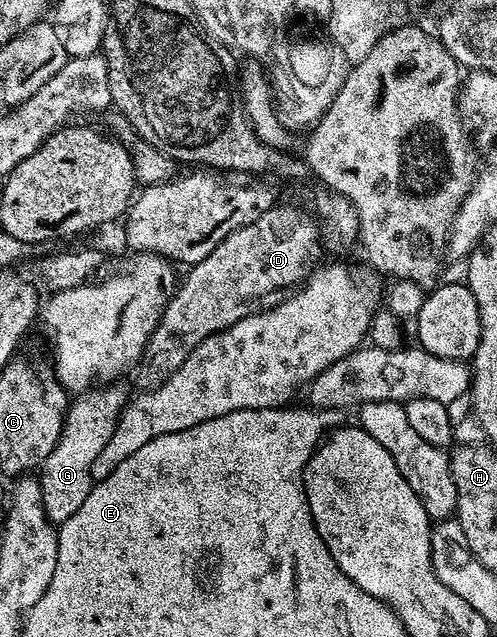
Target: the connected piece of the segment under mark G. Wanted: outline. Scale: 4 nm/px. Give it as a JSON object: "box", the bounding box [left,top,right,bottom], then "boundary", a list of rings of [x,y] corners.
{"box":[39,382,127,526],"boundary":[[[109,382],[104,386],[94,386],[88,392],[79,392],[72,397],[69,409],[65,412],[65,425],[59,434],[59,442],[42,462],[39,469],[41,497],[47,518],[59,526],[83,506],[87,494],[95,481],[91,478],[91,462],[99,458],[99,450],[107,446],[107,438],[115,434],[117,419],[121,417],[127,403],[127,395],[120,383]]]}

